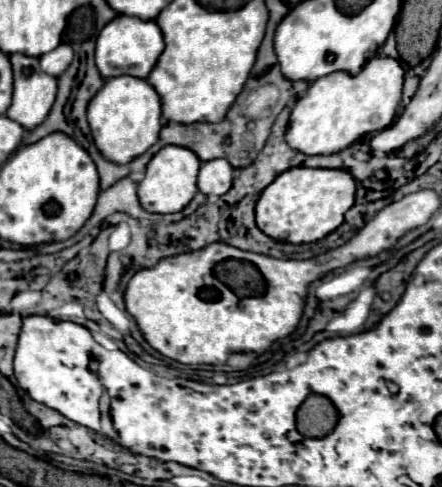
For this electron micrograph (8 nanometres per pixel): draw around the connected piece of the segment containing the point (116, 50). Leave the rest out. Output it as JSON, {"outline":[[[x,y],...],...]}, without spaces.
{"outline":[[[117,16],[113,18],[97,36],[95,46],[95,64],[103,78],[113,78],[121,74],[147,78],[153,70],[153,64],[157,64],[157,56],[165,50],[161,30],[153,20],[139,20],[133,16]]]}

